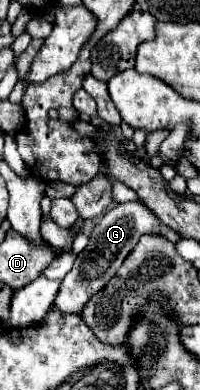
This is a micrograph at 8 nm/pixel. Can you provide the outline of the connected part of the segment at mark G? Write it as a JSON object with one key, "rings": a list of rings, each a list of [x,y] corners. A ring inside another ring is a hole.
{"rings":[[[131,201],[131,203],[119,203],[117,207],[109,209],[105,215],[95,219],[95,227],[89,235],[89,243],[87,249],[81,251],[75,257],[75,265],[69,271],[69,275],[65,275],[59,295],[55,299],[55,307],[63,313],[81,313],[83,305],[89,301],[89,297],[93,293],[97,293],[99,289],[103,289],[109,279],[117,273],[117,269],[121,267],[121,263],[125,261],[125,257],[133,251],[133,247],[137,245],[139,237],[145,233],[159,233],[165,235],[169,241],[177,243],[179,239],[183,239],[177,231],[169,229],[167,225],[163,225],[161,221],[157,221],[157,217],[141,203],[141,201]]]}

